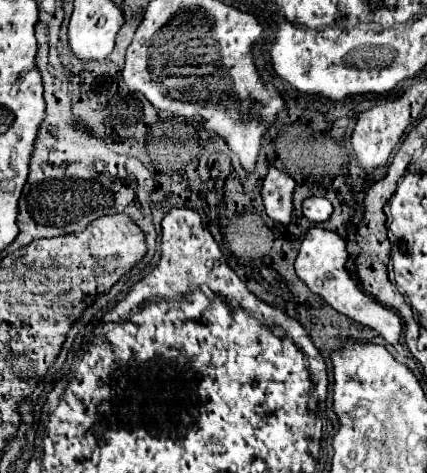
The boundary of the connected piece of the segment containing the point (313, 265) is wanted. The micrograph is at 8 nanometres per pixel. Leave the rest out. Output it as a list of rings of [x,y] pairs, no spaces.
[[[315,225],[307,231],[307,235],[305,235],[305,239],[299,247],[299,255],[295,259],[295,271],[305,281],[305,285],[313,293],[321,295],[335,311],[355,319],[361,325],[367,325],[367,327],[375,329],[387,343],[397,345],[399,335],[403,331],[399,315],[395,311],[383,307],[373,297],[369,297],[367,293],[361,291],[359,283],[347,271],[347,259],[349,259],[349,253],[345,249],[343,237],[339,237],[335,231],[329,231],[329,229],[323,229],[323,227]]]

